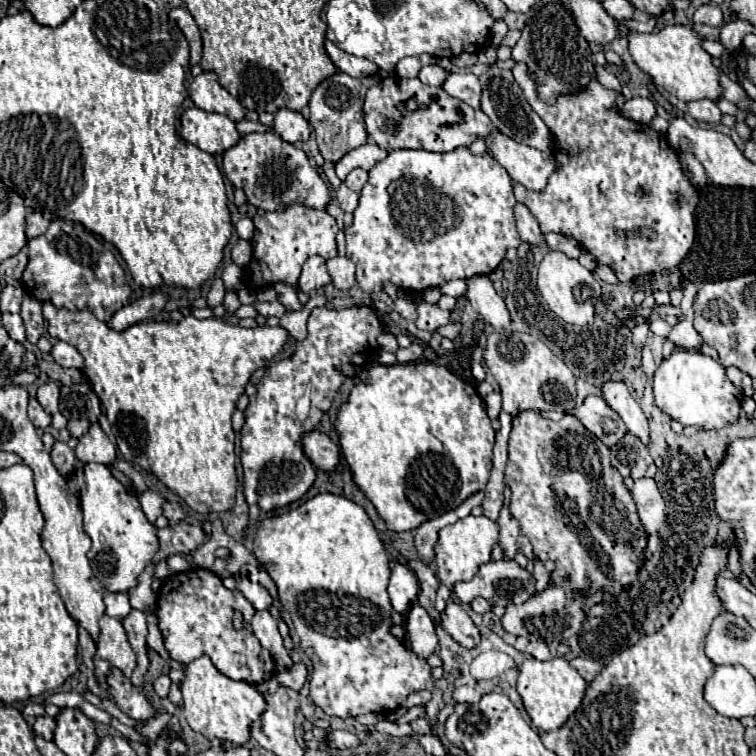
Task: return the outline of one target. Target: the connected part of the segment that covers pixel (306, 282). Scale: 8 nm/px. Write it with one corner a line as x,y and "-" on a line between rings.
309,257
307,263
303,265
303,271
299,275
299,281
297,281
295,289
301,291
301,293
309,293
309,291
321,289
329,281
331,281
331,277
327,273
323,257

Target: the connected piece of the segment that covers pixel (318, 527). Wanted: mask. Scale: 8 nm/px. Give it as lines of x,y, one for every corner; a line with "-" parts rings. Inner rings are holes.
321,493
321,495
315,495
313,499
301,503
297,509
285,513
285,515
279,515
279,517
271,517
271,519
265,519
255,535
255,557
259,559
259,563
267,569
267,573
271,575
271,579
277,583
277,589
279,589
279,601
283,605
283,609
287,609
291,613
291,621
293,621
293,627
295,627
295,633
299,635
299,647
305,651
305,655
311,659
313,663
313,669
311,669
311,679
309,679
309,697
311,701
321,707
329,717
341,717
341,719
347,719
347,717
359,717
359,715
365,715
365,713
391,713
395,711
397,707
403,705
403,701
415,693
415,691
421,691
421,689
433,689
435,687
435,679
431,677
431,667
427,665
427,661
415,657
415,653
411,649
407,649
393,633
391,633
391,627
393,627
393,621
391,621
391,613
393,613
393,607
389,603
389,595
387,595
387,583
389,583
389,557
385,553
385,547
375,531
375,525
371,523
369,515
365,513
365,509
345,497
339,497
339,495
331,495
331,493

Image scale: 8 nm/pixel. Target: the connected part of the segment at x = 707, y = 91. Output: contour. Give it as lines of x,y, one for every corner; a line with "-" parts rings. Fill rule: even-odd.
665,25
653,33
627,33
629,39
629,53
635,65
647,73
655,85
663,85
665,91
675,95
681,101
695,101
695,99
719,99
719,71
711,63
711,55
701,47
701,35
695,33
691,27
681,25

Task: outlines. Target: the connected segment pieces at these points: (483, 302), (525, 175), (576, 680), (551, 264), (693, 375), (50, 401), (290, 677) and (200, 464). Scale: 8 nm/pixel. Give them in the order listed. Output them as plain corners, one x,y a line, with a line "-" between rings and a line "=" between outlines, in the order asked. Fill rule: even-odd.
479,275
467,279
467,285
467,299
471,307
485,319
485,323
493,325
497,331
503,331
509,325
509,311
503,303
503,297
495,293
491,279
487,275
=
503,133
493,135
489,151
505,167
515,183
531,191
545,191
547,179
557,169
557,161
551,151
547,155
535,147
517,143
=
527,657
519,667
517,691
523,699
525,711
529,713
533,725
541,731
557,731
569,719
569,715
579,707
585,687
587,683
583,681
583,677
575,669
571,669
569,661
563,657
555,657
549,661
=
549,251
539,263
537,289
541,291
541,297
545,299
549,309
563,321
571,325
589,325
593,321
595,317
593,301
601,297
601,285
591,275
591,271
585,269
577,259
571,259
561,251
=
673,351
671,357
665,359
655,371
653,393
659,409
671,419
679,421
683,427
695,425
703,431
721,429
725,425
737,423
741,415
739,391
729,381
725,369
713,357
707,357
699,351
=
49,381
49,383
43,383
39,389
37,389
37,401
41,403
41,407
47,411
47,413
57,413
57,405
59,405
59,385
55,381
=
297,663
297,665
293,665
293,667
289,667
289,669
281,671
281,673
277,673
279,685
281,687
289,687
293,691
299,691
303,687
305,679
307,679
307,669
305,669
303,663
=
43,303
43,317
49,323
47,331
51,337
71,343
83,355
83,373
101,401
121,457
139,465
143,471
153,473
197,513
231,511
237,493
235,433
231,415
237,399
245,393
251,375
259,367
265,367
267,359
283,351
289,341
289,331
267,325
243,329
215,317
185,317
179,323
137,323
117,333
93,313
87,313
87,309
55,309
51,303

